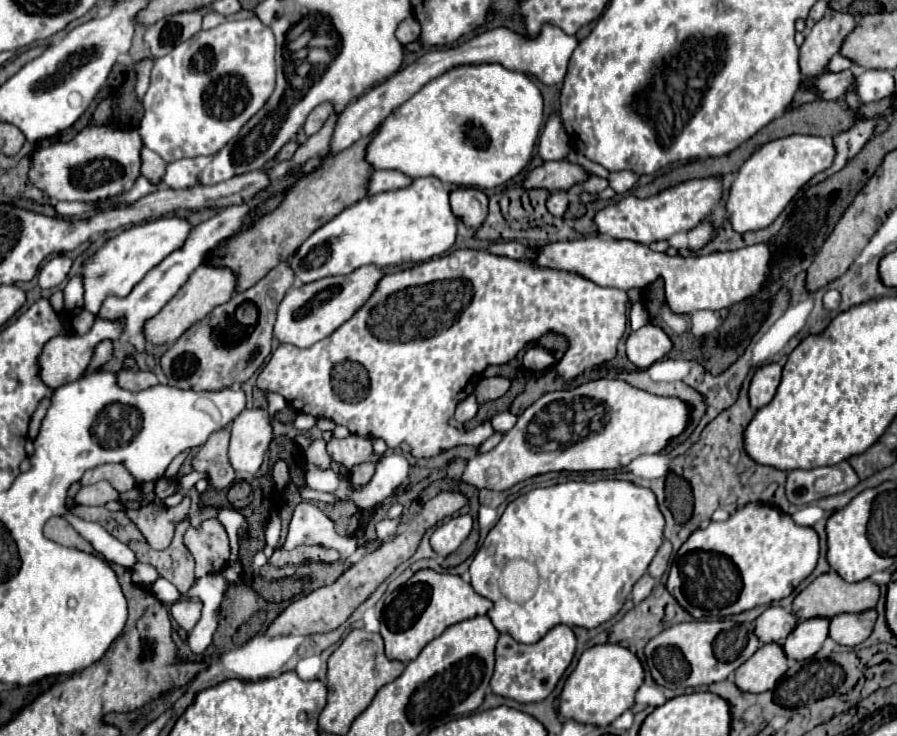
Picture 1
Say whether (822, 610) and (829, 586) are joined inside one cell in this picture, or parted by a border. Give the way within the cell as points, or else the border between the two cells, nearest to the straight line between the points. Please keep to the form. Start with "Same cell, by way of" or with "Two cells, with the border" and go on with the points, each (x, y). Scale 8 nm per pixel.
Same cell, by way of (828, 599)

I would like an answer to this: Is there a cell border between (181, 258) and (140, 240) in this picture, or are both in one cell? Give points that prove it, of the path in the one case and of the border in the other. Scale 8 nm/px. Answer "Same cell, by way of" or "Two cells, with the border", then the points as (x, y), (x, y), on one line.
Two cells, with the border (100, 309), (103, 302), (109, 296), (127, 296), (155, 266), (158, 266), (172, 251), (183, 246), (192, 227)

